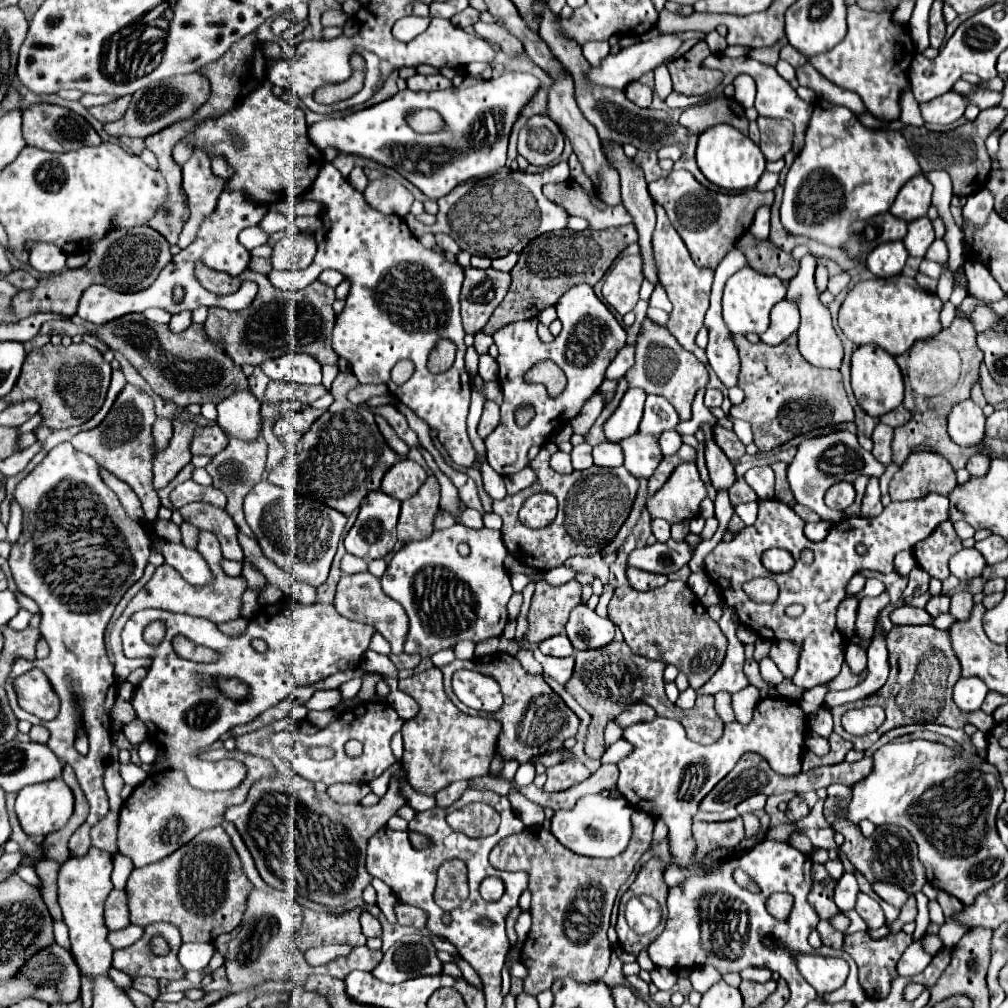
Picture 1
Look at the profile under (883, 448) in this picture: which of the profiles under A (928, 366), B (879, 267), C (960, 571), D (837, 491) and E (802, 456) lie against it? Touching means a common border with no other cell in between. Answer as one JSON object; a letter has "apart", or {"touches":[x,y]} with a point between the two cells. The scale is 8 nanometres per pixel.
{"A":{"touches":[890,446]},"B":"apart","C":"apart","D":"apart","E":{"touches":[877,459]}}

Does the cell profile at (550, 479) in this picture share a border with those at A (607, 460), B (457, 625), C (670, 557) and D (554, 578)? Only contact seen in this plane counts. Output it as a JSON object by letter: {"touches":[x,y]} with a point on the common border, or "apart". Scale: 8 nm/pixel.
{"A":{"touches":[607,467]},"B":{"touches":[503,542]},"C":"apart","D":{"touches":[551,569]}}

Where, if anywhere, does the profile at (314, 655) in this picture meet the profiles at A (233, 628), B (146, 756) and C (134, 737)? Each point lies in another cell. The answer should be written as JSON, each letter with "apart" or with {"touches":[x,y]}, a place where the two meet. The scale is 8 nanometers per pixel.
{"A":{"touches":[232,636]},"B":{"touches":[153,742]},"C":{"touches":[144,725]}}

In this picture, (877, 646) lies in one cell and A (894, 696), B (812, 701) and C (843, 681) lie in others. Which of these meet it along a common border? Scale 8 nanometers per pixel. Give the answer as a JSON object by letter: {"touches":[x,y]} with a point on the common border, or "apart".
{"A":{"touches":[887,675]},"B":{"touches":[824,697]},"C":{"touches":[855,685]}}

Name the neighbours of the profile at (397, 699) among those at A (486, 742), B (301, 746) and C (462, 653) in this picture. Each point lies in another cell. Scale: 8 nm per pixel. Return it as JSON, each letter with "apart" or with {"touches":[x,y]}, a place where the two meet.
{"A":{"touches":[410,697]},"B":{"touches":[395,710]},"C":"apart"}

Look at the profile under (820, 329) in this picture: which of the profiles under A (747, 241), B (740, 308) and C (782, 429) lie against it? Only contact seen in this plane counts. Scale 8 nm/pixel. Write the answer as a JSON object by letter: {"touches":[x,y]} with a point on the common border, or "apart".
{"A":{"touches":[795,273]},"B":{"touches":[786,289]},"C":{"touches":[808,361]}}

